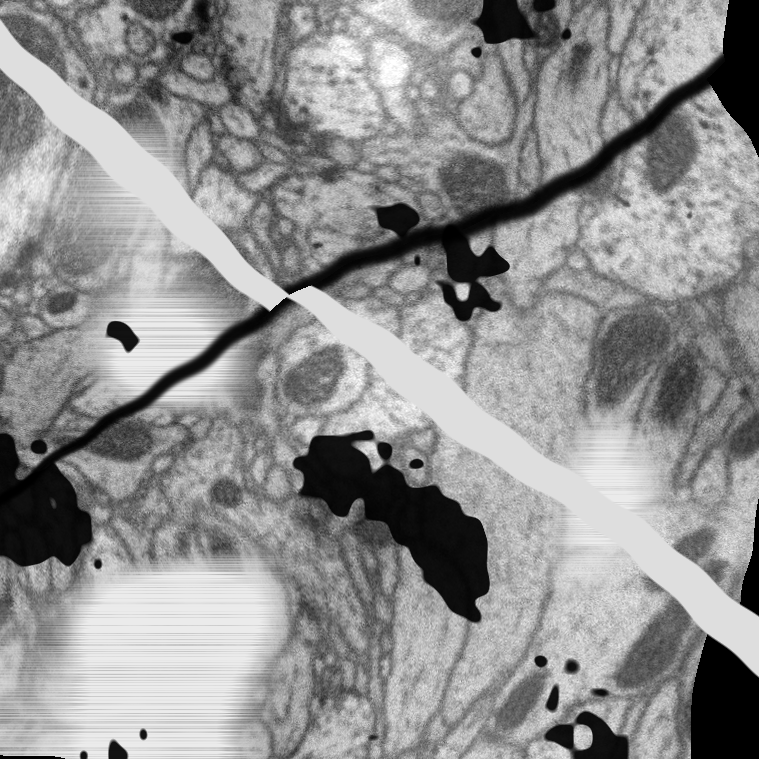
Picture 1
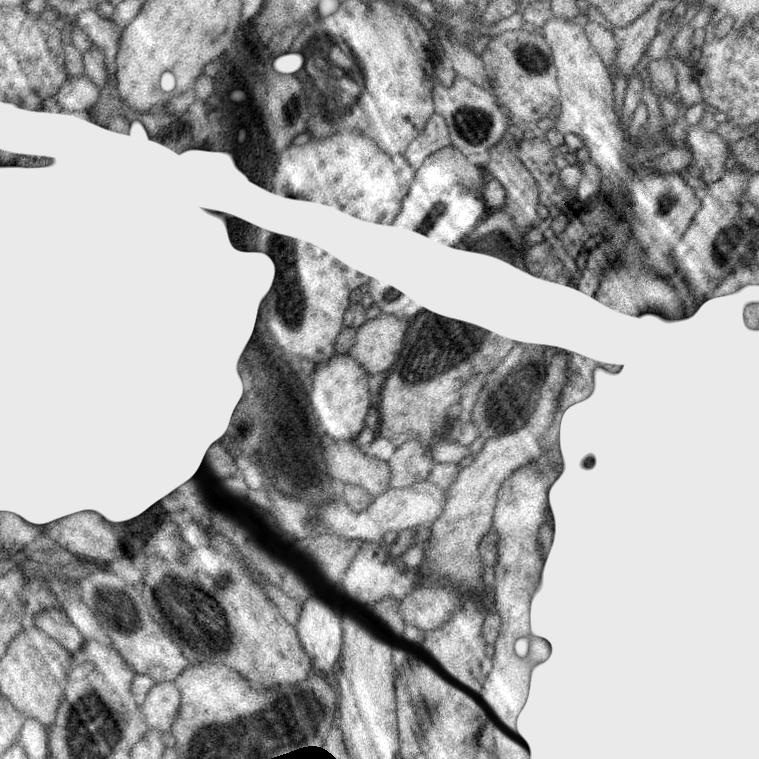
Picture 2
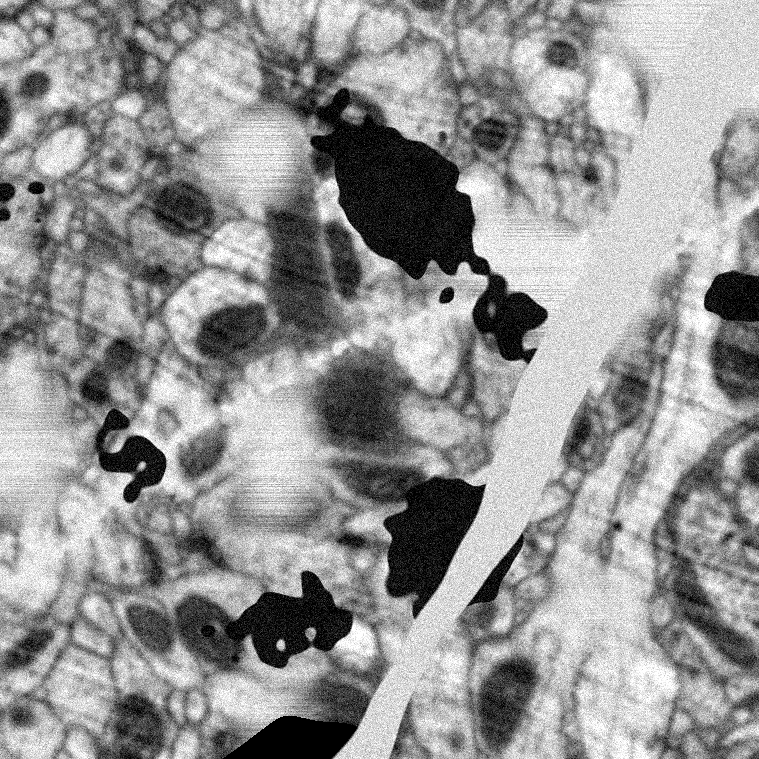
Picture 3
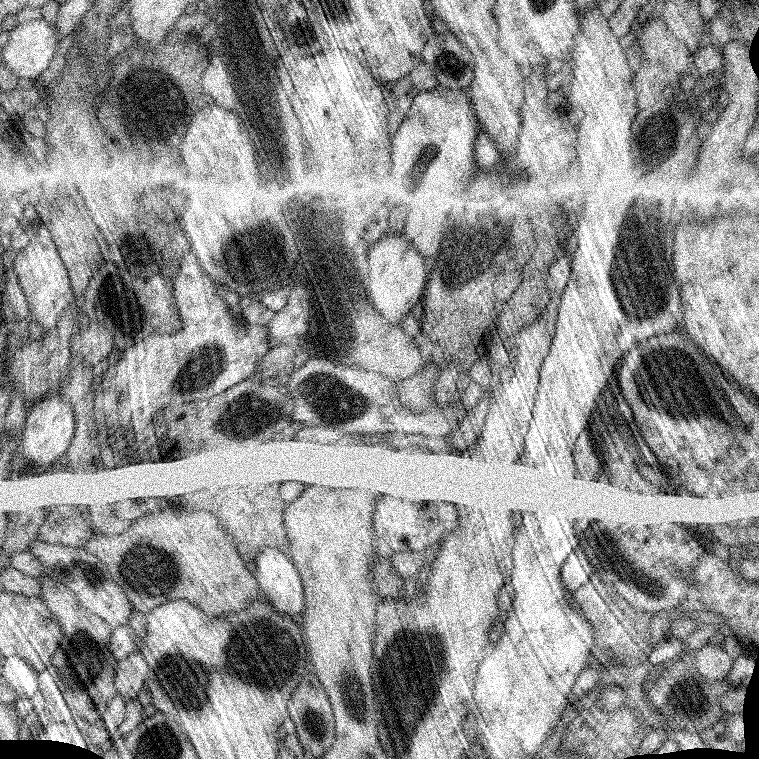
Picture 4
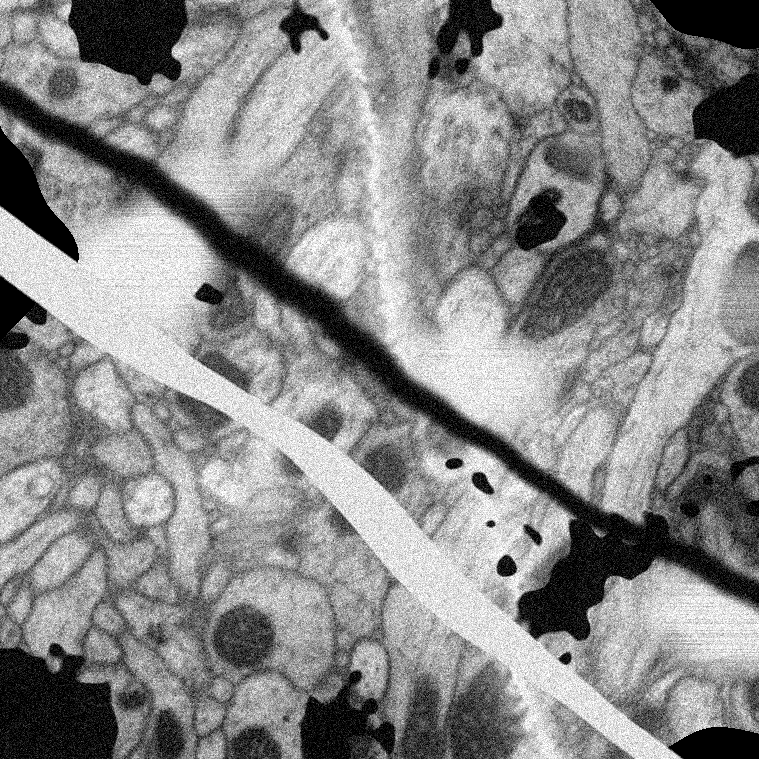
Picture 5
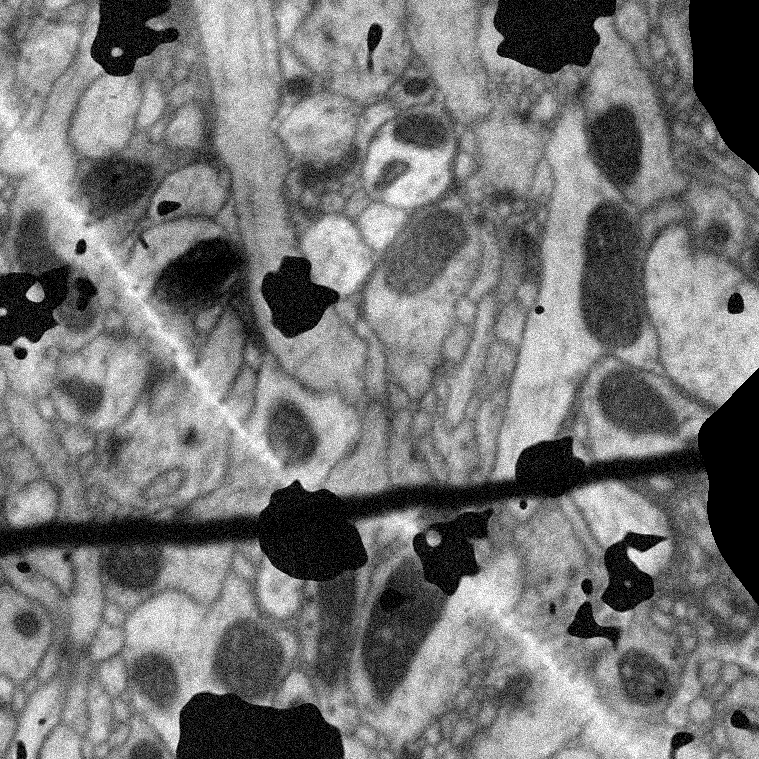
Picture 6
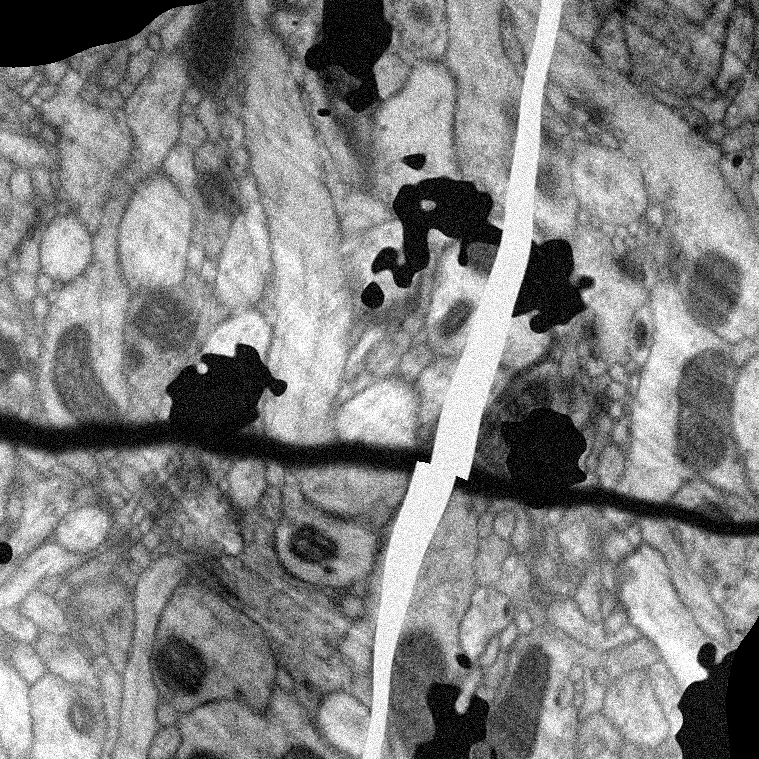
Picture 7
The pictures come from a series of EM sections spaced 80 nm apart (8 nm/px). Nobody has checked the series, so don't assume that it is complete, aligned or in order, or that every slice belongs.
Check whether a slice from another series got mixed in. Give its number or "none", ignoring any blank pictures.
1

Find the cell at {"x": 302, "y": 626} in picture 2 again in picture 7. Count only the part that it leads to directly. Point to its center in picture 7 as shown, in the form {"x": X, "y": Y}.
{"x": 347, "y": 725}

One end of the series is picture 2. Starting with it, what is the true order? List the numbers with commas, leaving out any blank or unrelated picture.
2, 3, 4, 5, 6, 7

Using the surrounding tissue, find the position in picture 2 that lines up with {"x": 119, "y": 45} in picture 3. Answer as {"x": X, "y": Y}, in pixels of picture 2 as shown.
{"x": 62, "y": 39}

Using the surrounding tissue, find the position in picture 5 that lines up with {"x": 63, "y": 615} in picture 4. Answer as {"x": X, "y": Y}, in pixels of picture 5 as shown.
{"x": 148, "y": 692}

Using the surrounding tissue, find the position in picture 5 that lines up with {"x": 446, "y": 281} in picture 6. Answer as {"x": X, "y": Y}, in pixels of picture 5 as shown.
{"x": 583, "y": 323}

